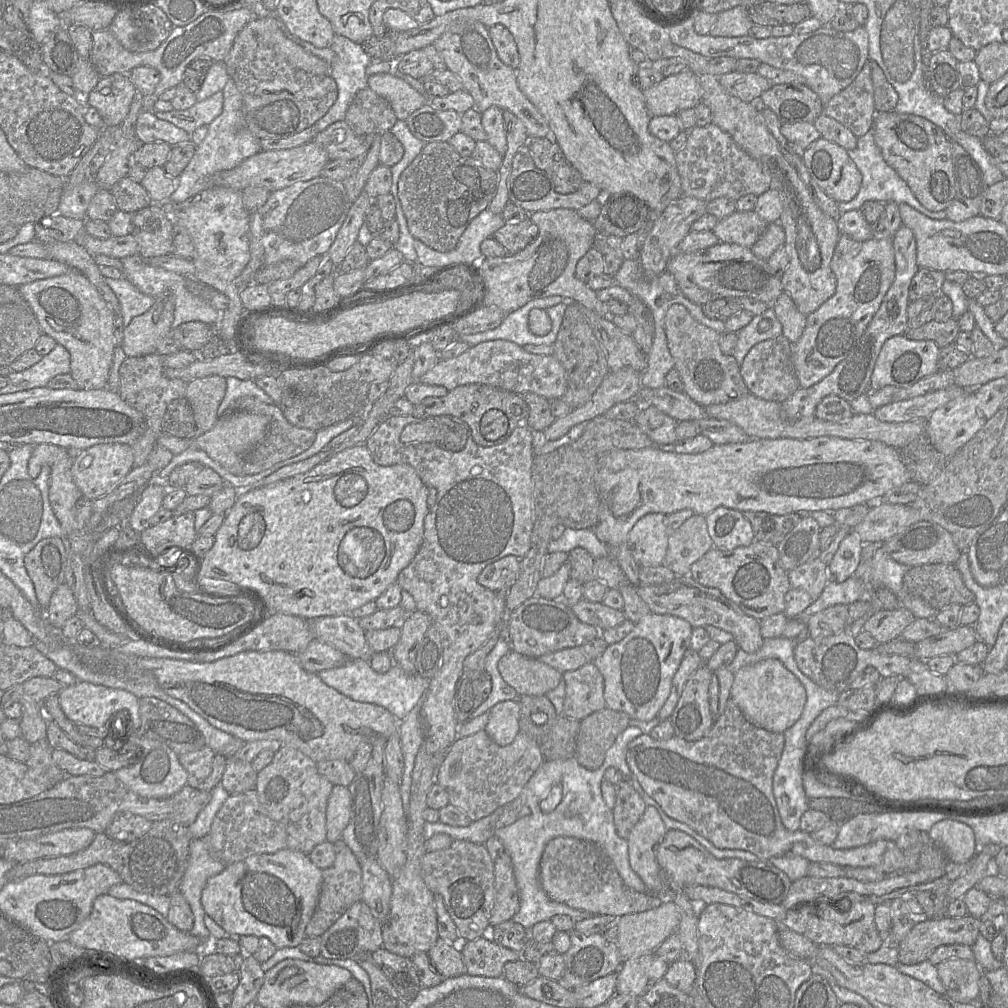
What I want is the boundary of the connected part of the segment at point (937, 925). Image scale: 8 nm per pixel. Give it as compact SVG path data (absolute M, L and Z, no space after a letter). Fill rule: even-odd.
M967 914L962 918L943 915L918 922L898 944L898 963L913 965L929 959L933 951L944 945L963 944L973 946L980 935L980 919Z

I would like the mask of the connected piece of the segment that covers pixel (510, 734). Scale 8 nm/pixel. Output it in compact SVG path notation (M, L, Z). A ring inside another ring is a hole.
M518 700L499 702L488 713L485 732L499 746L511 744L520 732Z

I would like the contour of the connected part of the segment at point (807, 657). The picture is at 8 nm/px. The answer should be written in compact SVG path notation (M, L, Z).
M847 629L840 633L822 638L808 637L804 641L796 643L794 648L794 658L800 670L814 683L826 690L834 691L838 694L842 693L847 689L850 689L851 683L868 666L875 667L882 678L892 675L897 675L899 677L907 677L911 661L911 658L902 655L882 654L876 649L862 649L856 644L855 637L852 636Z

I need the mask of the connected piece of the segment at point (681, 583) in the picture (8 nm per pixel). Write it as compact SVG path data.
M690 575L676 576L673 581L661 585L640 584L635 588L638 596L647 604L652 613L682 618L693 628L704 628L707 625L720 628L730 633L738 647L747 653L756 652L763 644L759 620L746 615L718 589L699 584Z

